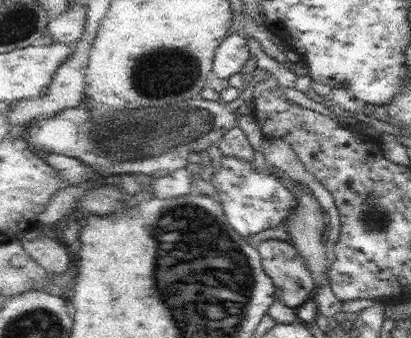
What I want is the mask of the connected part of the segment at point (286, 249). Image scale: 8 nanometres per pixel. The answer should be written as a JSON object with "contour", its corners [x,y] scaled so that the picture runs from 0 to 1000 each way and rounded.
{"contour":[[[650,707],[633,728],[642,793],[674,846],[674,888],[725,911],[764,885],[771,834],[747,766],[706,710]]]}

